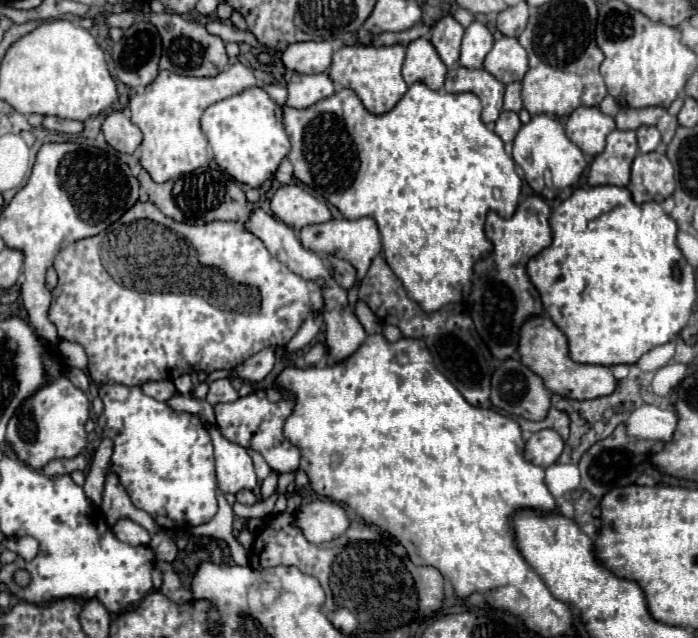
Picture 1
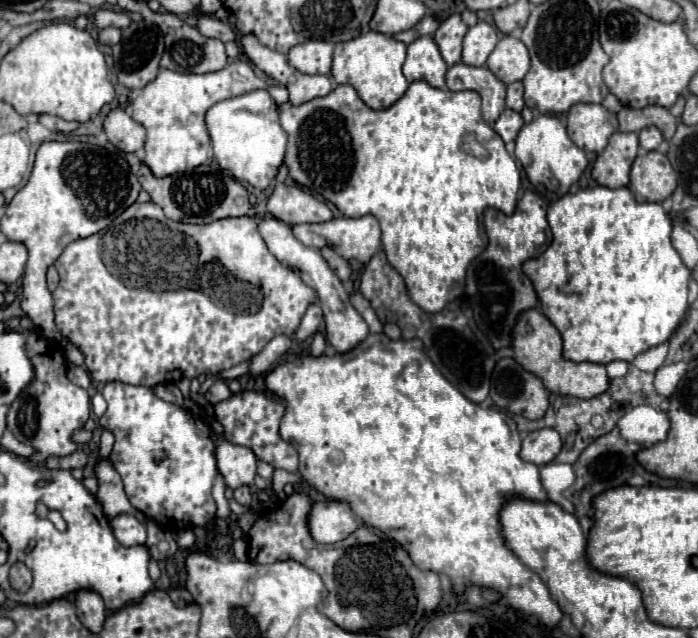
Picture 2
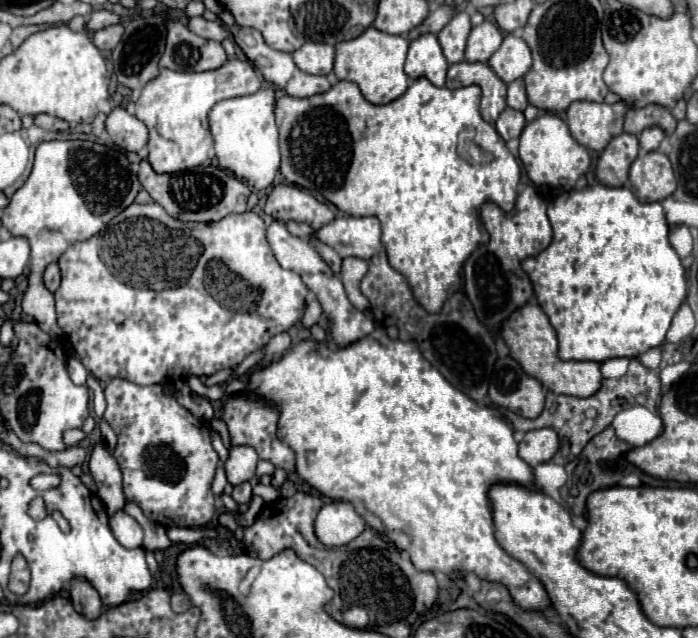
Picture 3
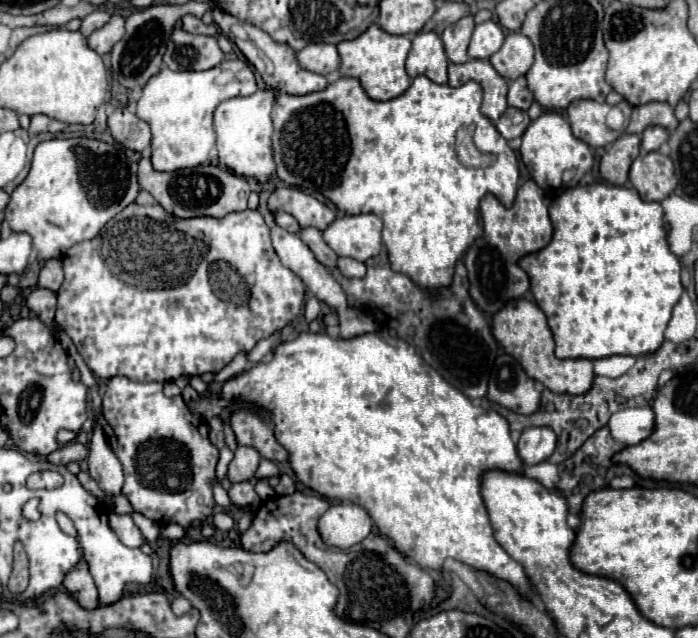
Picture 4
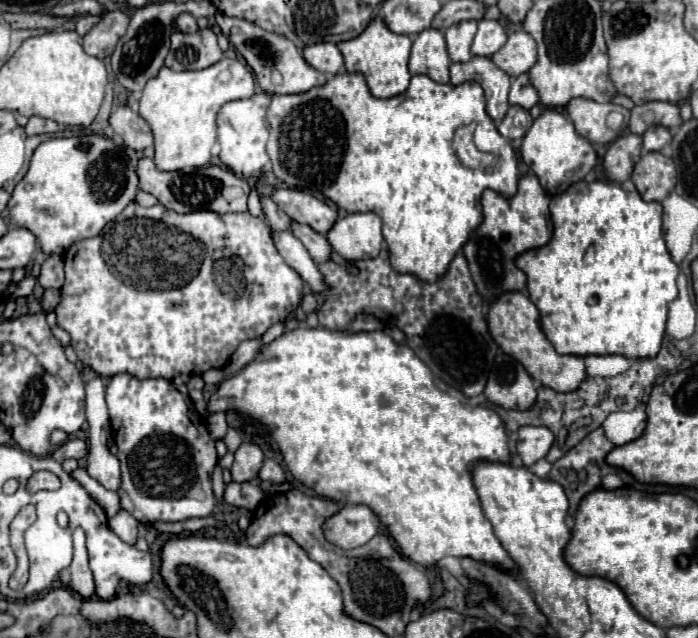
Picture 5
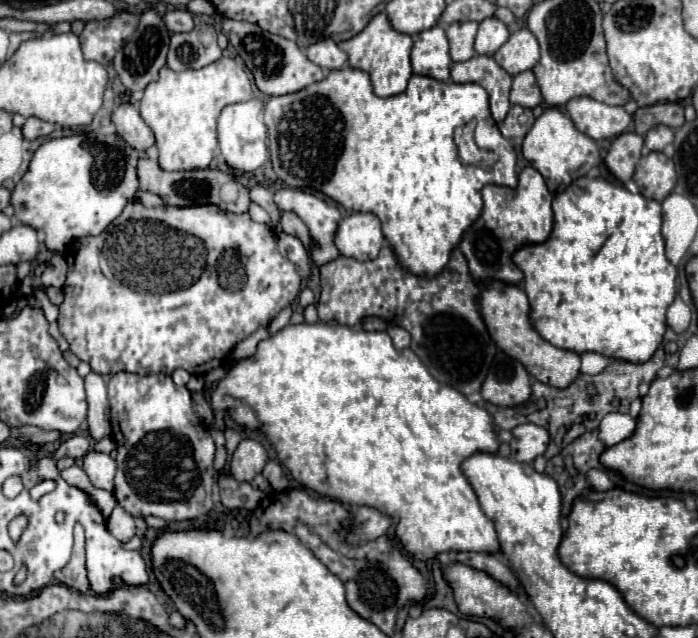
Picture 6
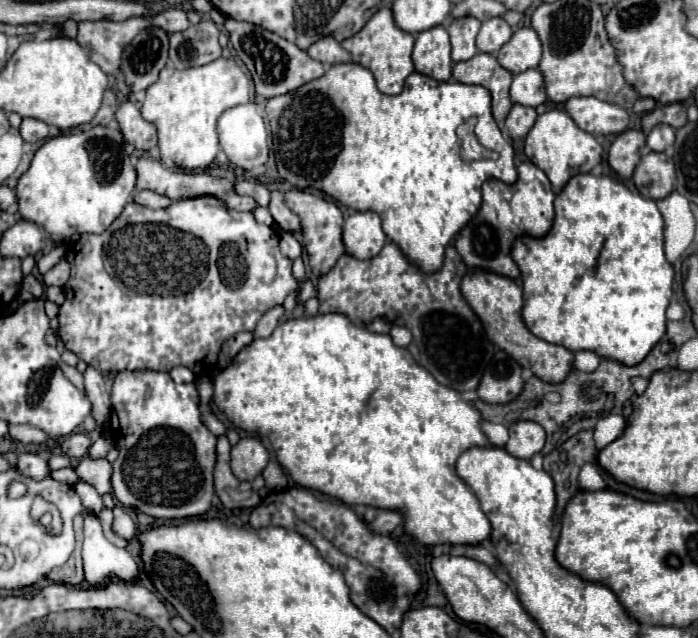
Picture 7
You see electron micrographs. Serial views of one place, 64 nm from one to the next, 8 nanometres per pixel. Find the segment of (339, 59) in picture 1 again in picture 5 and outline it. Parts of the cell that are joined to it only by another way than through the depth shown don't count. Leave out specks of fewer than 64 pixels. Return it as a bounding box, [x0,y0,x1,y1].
[338,18,412,98]

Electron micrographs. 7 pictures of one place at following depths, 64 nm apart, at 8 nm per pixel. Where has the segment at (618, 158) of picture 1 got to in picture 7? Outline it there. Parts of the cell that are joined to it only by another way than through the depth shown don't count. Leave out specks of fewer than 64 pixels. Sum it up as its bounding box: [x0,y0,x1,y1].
[608,130,646,178]

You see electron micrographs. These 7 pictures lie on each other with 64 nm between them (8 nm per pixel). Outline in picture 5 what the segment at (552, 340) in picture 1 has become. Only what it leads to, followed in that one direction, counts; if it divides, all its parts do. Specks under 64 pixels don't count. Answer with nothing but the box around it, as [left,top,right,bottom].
[488,292,586,392]

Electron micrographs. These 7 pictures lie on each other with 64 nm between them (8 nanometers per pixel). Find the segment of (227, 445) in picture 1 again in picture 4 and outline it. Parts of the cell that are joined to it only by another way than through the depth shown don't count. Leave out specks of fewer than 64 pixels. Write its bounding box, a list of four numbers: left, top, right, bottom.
[228,446,260,484]

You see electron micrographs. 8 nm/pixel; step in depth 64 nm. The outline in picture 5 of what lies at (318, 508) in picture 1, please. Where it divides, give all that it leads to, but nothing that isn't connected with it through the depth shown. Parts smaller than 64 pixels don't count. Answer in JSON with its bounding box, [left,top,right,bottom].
[324,506,380,550]

